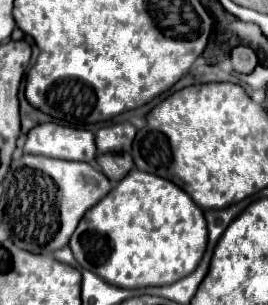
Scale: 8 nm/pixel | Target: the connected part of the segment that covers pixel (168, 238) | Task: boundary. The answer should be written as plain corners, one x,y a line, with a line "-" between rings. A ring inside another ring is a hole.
132,170
120,184
116,184
100,204
90,208
84,220
72,234
70,248
78,264
92,270
96,276
108,284
120,288
146,288
146,286
166,286
184,276
188,276
204,256
208,242
208,230
202,208
198,208
192,198
180,190
176,184
158,178
154,174

